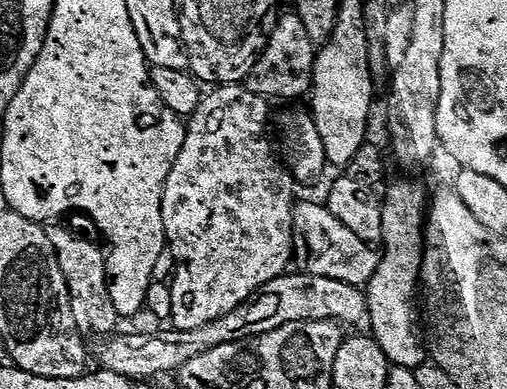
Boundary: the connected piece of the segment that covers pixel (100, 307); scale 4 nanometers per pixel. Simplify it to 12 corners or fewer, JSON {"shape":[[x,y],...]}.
{"shape":[[48,224],[80,333],[112,336],[107,253]]}

